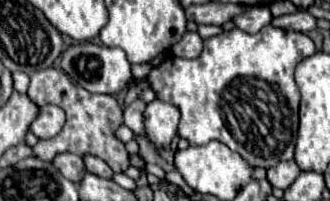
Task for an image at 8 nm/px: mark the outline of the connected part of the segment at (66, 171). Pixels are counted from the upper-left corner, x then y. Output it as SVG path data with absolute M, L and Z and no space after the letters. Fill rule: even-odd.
M62 153L62 155L56 155L56 159L52 163L58 167L58 171L64 177L68 177L74 183L80 183L82 177L86 175L86 165L84 165L84 159L80 155Z

